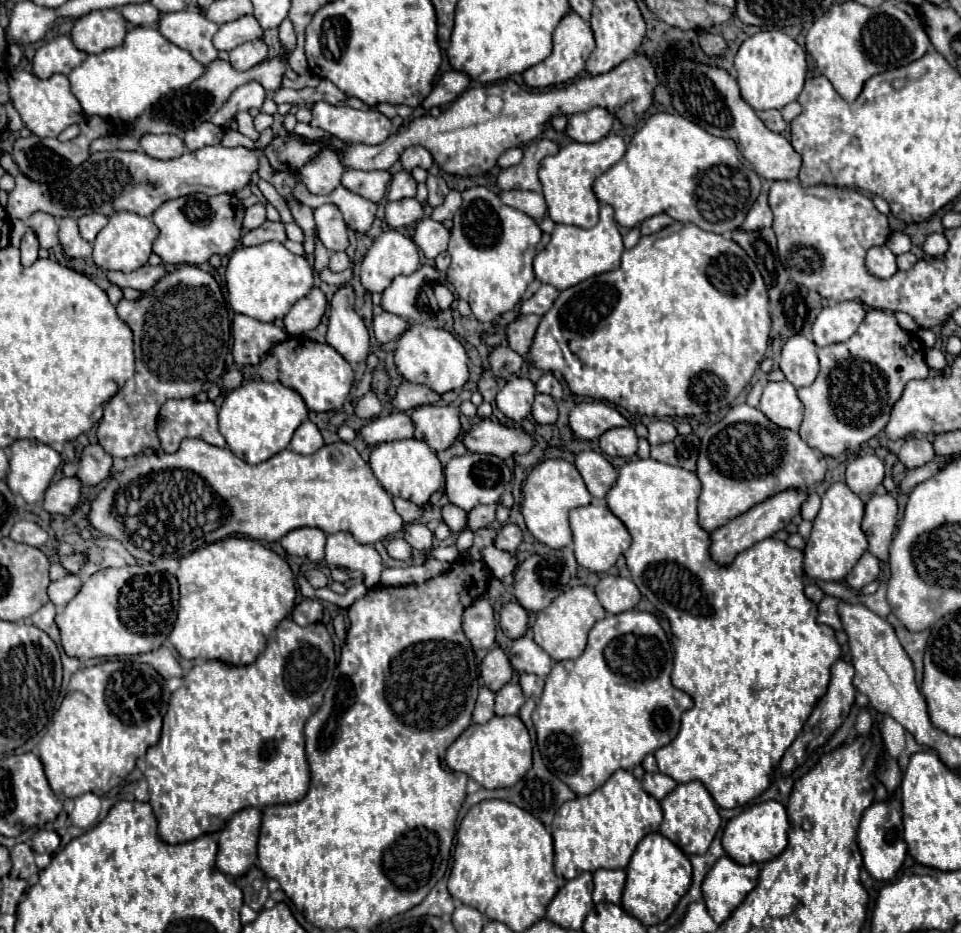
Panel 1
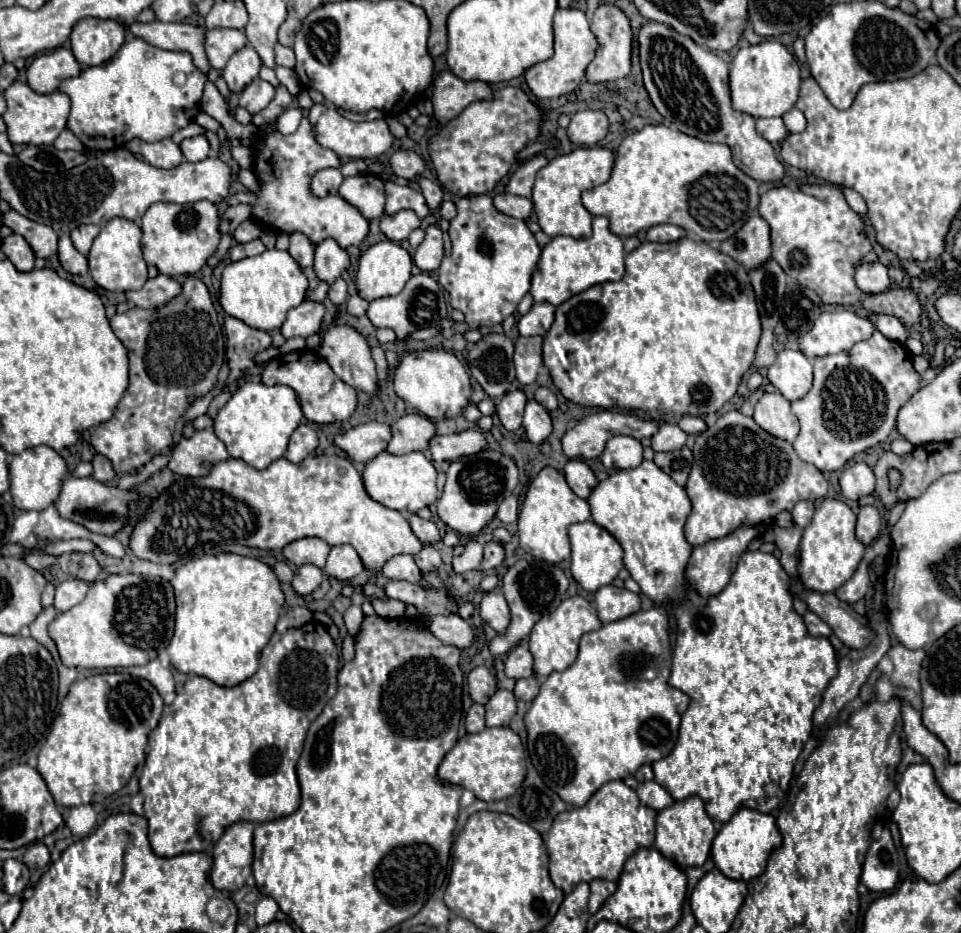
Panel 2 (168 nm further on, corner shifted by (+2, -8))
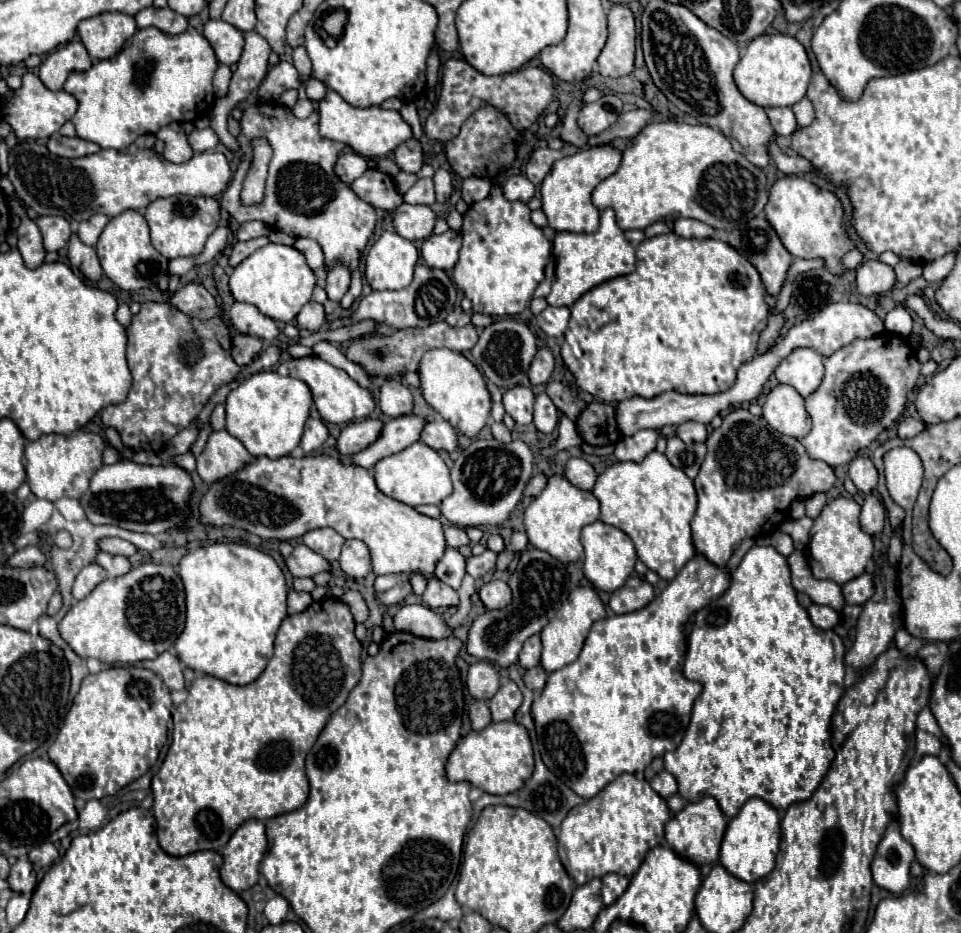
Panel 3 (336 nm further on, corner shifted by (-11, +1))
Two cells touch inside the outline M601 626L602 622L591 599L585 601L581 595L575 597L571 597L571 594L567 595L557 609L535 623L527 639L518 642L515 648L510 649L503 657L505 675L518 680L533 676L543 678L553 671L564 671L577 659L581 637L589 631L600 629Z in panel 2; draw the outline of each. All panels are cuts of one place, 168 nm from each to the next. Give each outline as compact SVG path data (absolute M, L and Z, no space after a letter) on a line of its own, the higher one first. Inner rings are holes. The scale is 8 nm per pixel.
M567 595L557 609L535 623L531 634L528 635L527 642L534 658L535 676L543 678L553 671L564 671L567 667L571 667L577 659L581 637L589 631L600 629L601 626L602 622L591 599L585 601L581 595L575 597Z
M527 639L518 642L503 659L505 662L504 672L507 677L518 680L535 676L534 658Z

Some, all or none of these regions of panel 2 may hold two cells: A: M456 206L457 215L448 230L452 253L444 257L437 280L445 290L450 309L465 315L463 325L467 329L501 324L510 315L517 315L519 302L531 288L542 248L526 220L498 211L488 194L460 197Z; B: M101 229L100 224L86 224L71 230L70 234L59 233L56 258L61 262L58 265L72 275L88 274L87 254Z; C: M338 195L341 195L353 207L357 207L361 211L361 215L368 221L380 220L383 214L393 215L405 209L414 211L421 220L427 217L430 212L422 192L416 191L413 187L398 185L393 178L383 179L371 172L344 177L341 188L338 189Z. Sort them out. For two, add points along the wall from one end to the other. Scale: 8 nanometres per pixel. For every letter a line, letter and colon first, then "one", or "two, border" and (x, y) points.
A: one
B: two, border (70, 234), (72, 244), (86, 256)
C: two, border (384, 179), (384, 196), (384, 213)

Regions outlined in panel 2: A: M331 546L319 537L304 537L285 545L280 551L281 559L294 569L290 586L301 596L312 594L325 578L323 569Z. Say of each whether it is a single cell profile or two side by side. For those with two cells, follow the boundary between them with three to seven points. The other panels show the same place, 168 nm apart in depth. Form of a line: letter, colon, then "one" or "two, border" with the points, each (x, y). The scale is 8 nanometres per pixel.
A: two, border (295, 568), (301, 564), (314, 564), (322, 570)

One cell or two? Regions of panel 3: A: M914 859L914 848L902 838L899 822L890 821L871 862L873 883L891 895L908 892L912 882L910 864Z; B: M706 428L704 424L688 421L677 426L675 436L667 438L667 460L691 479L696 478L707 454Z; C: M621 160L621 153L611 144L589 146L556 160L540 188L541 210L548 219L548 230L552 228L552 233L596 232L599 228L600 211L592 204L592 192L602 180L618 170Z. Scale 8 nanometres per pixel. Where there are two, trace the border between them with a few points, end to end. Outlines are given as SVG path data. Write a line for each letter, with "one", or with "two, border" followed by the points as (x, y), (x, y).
A: one
B: two, border (675, 435), (686, 443), (704, 443)
C: one

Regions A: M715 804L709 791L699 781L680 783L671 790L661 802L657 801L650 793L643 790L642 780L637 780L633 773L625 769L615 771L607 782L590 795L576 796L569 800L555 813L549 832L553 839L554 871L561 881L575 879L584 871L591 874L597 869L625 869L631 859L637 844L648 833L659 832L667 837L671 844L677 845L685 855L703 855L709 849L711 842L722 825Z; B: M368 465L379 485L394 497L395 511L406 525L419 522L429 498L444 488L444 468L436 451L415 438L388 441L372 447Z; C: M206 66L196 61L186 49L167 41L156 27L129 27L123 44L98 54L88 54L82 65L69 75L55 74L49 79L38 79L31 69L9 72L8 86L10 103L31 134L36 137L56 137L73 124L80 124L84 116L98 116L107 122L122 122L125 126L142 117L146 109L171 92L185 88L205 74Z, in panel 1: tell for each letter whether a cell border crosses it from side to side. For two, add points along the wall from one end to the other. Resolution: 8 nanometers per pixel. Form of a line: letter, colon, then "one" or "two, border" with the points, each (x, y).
A: two, border (660, 802), (659, 807), (662, 811), (662, 820), (659, 823), (658, 831)
B: two, border (394, 498), (396, 496), (406, 498), (424, 506)
C: two, border (67, 76), (70, 92), (76, 98), (84, 115)

